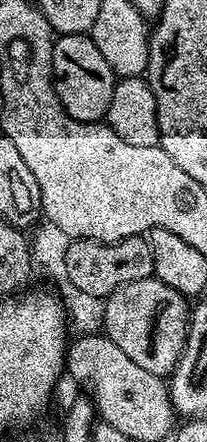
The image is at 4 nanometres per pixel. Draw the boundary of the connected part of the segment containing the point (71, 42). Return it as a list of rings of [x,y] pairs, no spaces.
[[[90,35],[59,36],[53,46],[51,73],[55,79],[57,98],[73,119],[85,123],[100,123],[106,117],[117,77],[109,62],[105,62],[101,50],[97,50]]]

